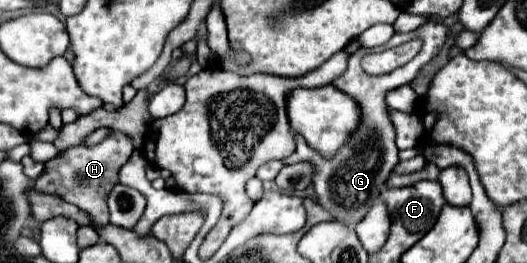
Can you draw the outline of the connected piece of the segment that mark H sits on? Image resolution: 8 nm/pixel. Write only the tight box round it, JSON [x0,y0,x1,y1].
[35,132,133,228]

